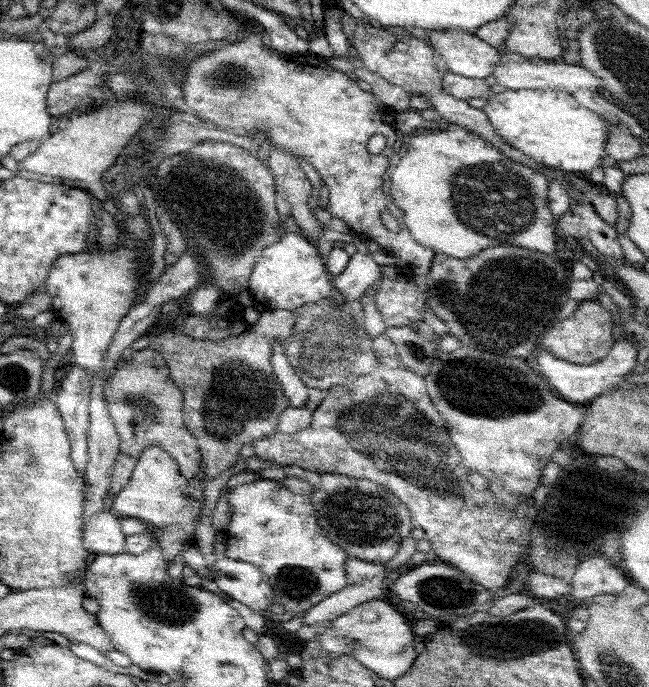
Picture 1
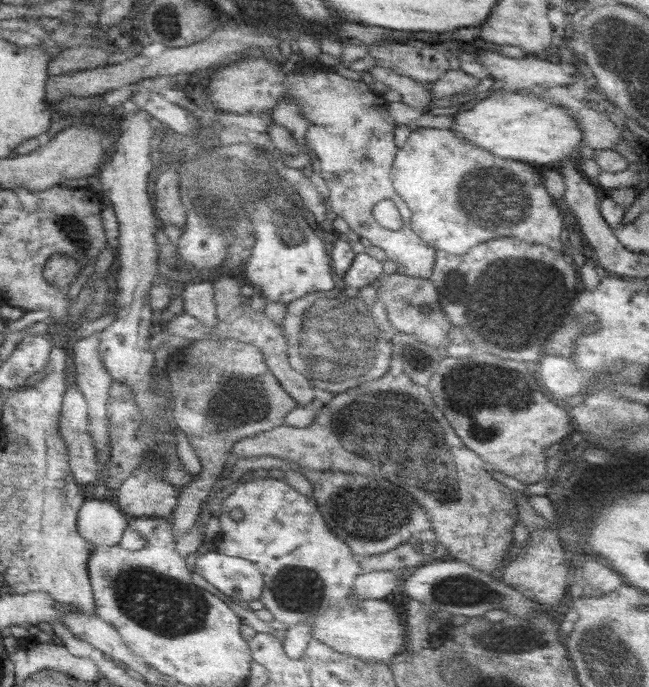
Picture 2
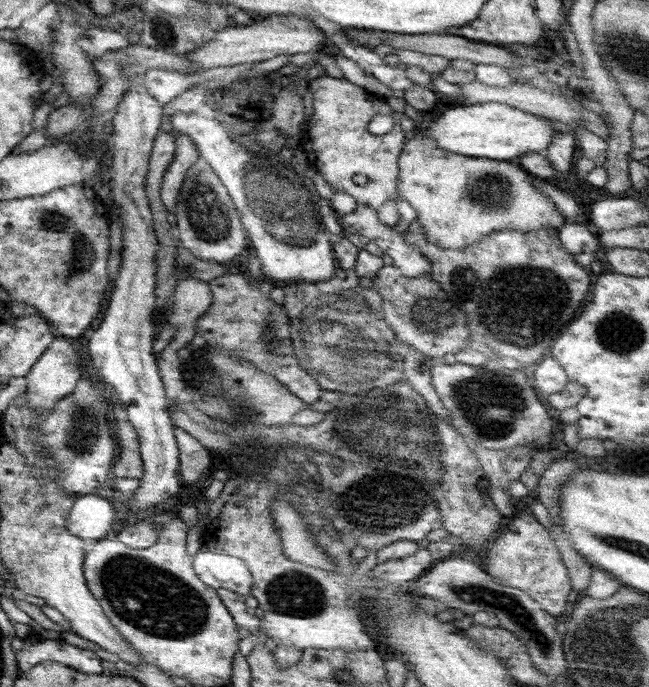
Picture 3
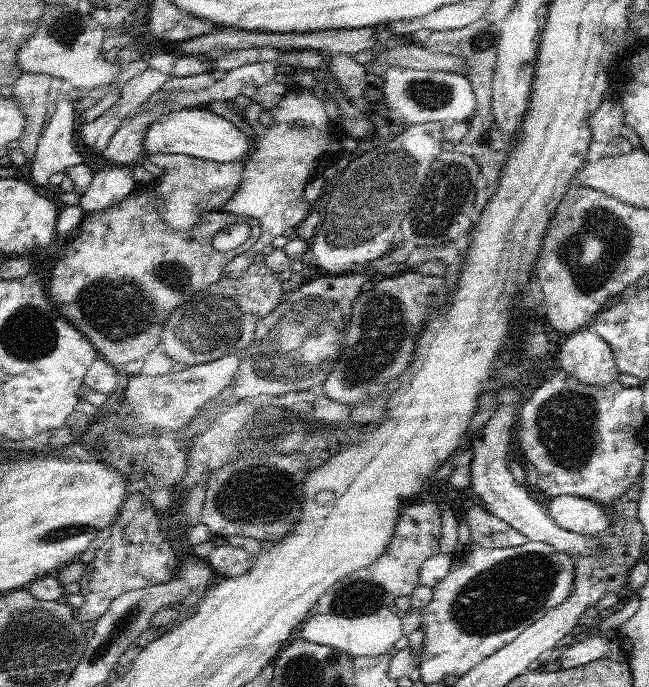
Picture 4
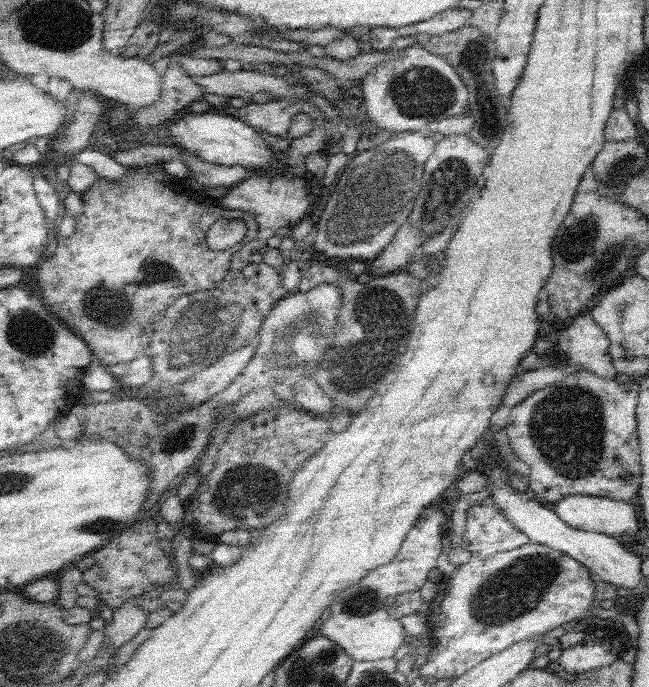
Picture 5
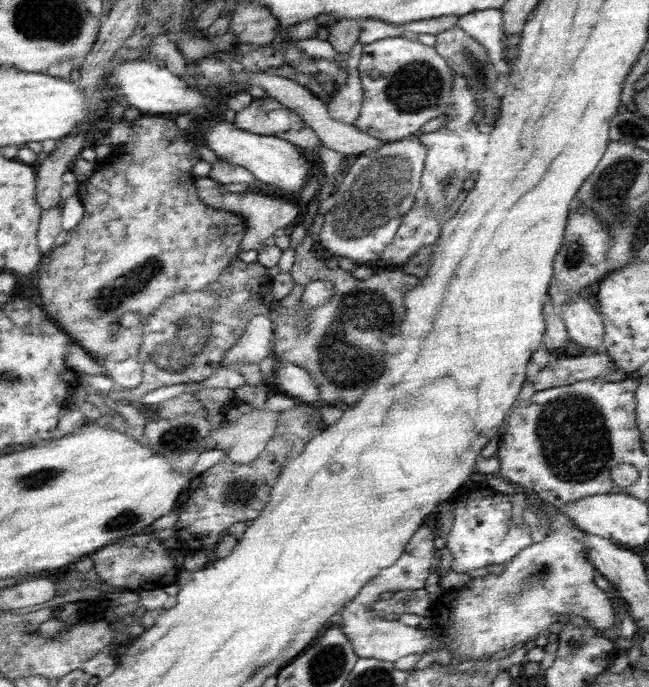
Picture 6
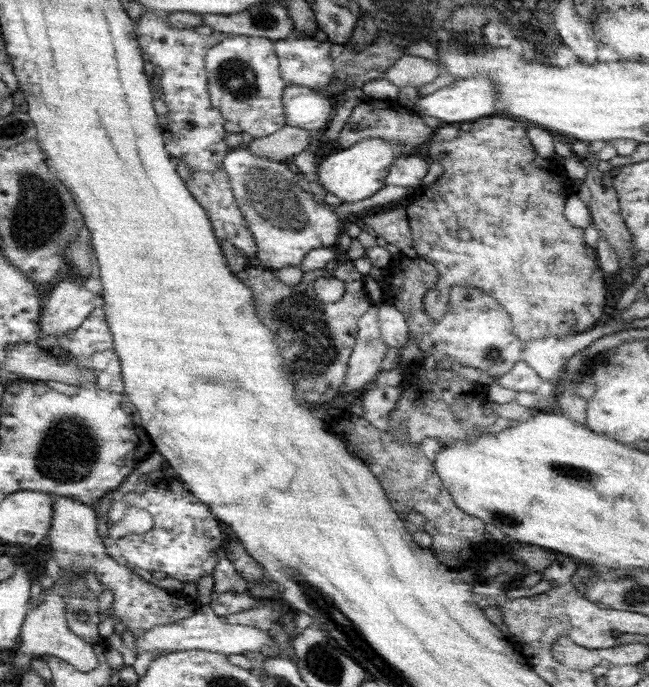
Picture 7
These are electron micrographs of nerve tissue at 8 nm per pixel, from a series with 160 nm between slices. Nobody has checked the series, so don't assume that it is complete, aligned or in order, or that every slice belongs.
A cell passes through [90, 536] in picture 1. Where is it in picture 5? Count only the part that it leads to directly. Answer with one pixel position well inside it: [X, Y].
[589, 513]

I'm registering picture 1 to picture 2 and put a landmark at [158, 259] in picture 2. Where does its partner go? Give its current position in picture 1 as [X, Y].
[158, 259]

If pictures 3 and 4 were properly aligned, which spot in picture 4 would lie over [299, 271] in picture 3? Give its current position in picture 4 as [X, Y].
[349, 271]

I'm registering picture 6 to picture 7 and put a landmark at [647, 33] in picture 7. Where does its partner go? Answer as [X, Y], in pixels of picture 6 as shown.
[1, 33]

